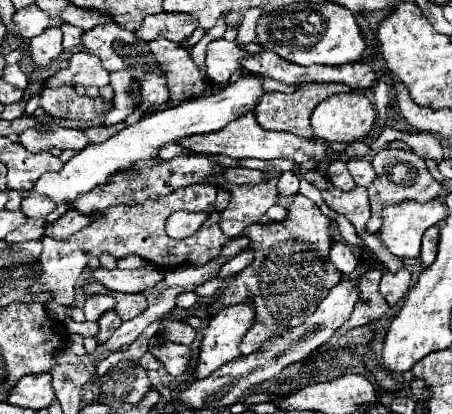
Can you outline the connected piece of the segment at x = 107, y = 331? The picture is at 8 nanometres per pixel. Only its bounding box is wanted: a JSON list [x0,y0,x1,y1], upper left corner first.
[98,310,124,342]

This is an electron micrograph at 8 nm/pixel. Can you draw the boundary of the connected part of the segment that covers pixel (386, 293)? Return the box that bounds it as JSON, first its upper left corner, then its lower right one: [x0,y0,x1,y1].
[380,268,412,306]

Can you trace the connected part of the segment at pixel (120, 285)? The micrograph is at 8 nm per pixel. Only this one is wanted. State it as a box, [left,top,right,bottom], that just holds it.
[92,264,164,292]

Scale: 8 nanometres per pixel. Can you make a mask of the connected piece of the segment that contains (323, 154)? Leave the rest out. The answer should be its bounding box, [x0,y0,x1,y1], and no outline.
[182,114,332,164]

